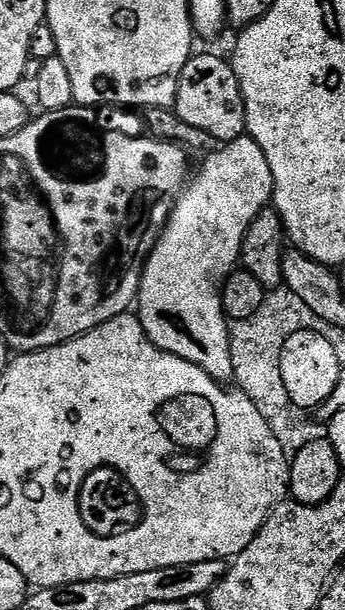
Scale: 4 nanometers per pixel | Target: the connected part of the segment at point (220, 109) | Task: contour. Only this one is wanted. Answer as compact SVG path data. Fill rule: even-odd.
M200 52L191 55L180 74L173 111L178 112L179 118L188 127L218 140L214 142L243 139L247 135L246 107L240 82L234 73L234 65L227 57L225 60L224 57L213 56L210 52Z

